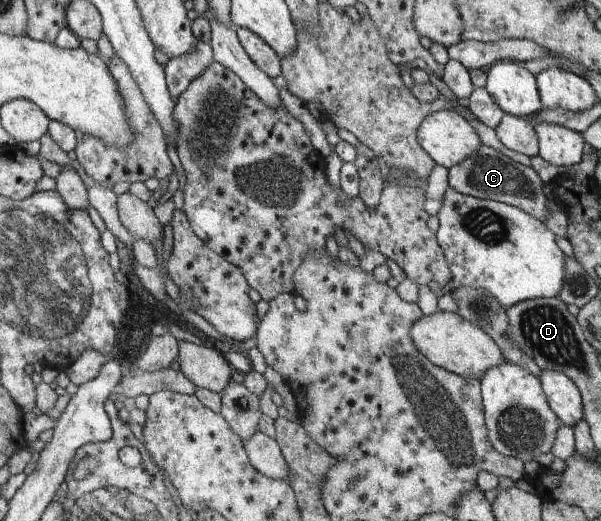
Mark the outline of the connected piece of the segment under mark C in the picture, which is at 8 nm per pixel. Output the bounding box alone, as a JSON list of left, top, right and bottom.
[448,145,548,221]

